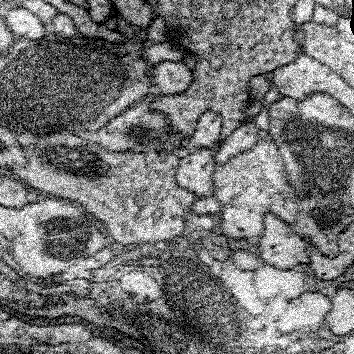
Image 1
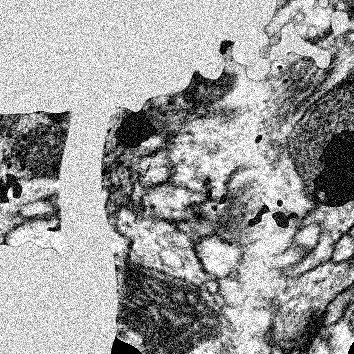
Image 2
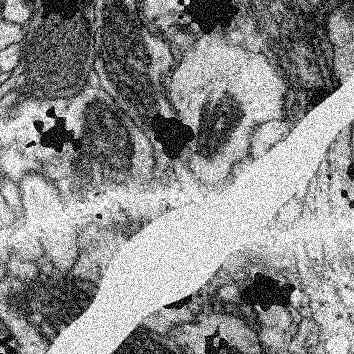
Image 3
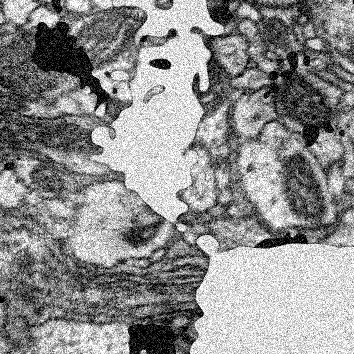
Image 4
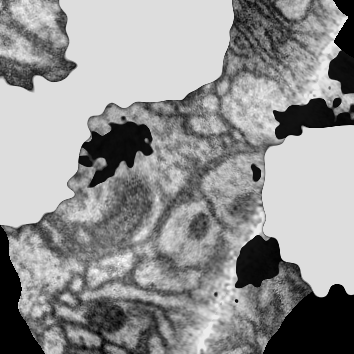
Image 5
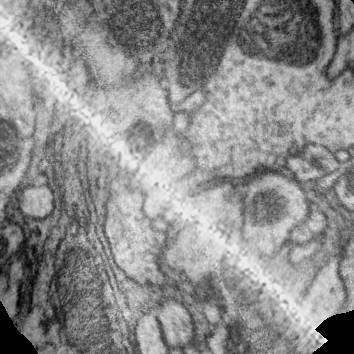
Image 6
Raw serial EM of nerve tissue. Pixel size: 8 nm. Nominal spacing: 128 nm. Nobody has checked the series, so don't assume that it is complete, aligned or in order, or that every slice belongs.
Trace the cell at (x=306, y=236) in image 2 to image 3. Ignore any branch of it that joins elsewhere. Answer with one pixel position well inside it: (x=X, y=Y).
(x=11, y=192)

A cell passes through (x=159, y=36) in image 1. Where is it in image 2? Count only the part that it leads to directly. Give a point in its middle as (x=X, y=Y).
(x=344, y=250)

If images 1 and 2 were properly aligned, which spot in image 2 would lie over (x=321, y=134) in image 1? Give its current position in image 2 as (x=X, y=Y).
(x=176, y=328)

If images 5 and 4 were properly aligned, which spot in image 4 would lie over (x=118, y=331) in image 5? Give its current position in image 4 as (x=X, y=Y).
(x=282, y=19)

